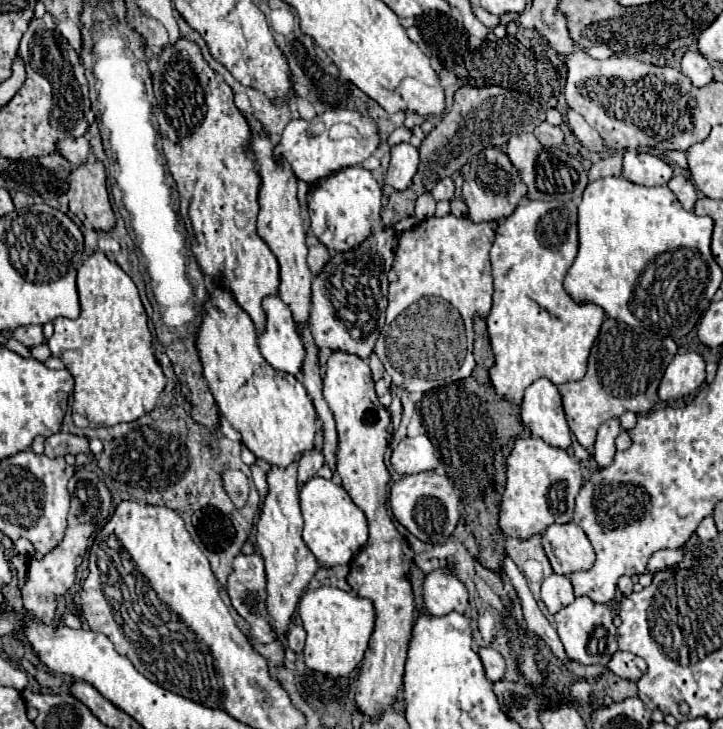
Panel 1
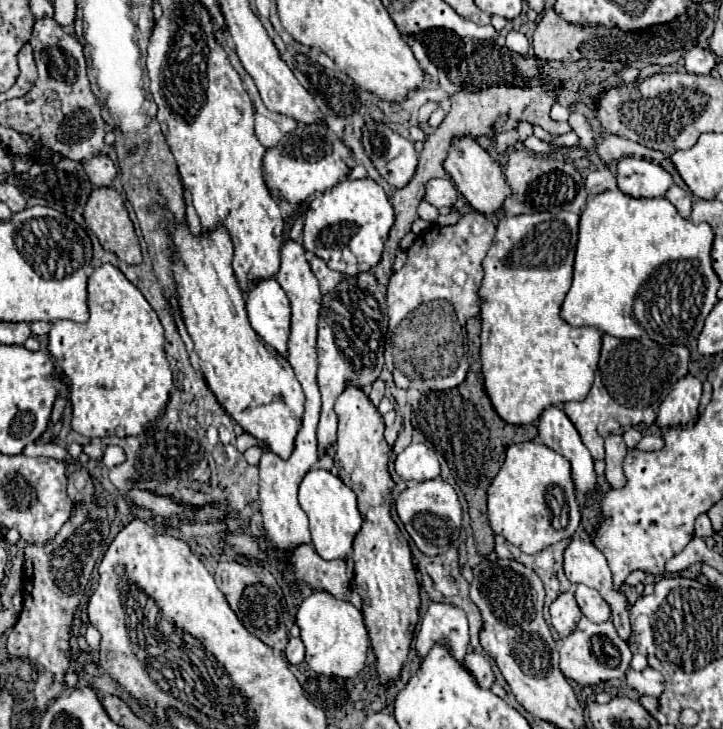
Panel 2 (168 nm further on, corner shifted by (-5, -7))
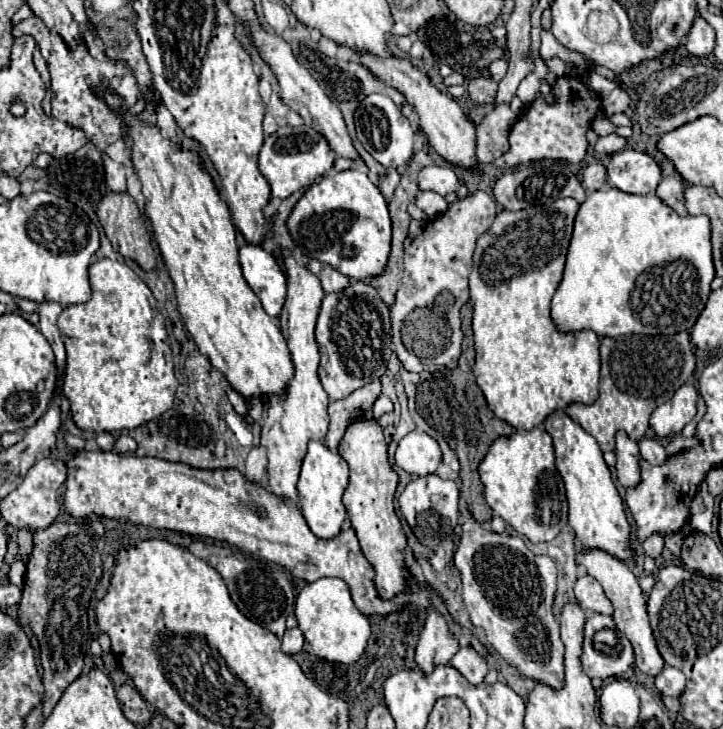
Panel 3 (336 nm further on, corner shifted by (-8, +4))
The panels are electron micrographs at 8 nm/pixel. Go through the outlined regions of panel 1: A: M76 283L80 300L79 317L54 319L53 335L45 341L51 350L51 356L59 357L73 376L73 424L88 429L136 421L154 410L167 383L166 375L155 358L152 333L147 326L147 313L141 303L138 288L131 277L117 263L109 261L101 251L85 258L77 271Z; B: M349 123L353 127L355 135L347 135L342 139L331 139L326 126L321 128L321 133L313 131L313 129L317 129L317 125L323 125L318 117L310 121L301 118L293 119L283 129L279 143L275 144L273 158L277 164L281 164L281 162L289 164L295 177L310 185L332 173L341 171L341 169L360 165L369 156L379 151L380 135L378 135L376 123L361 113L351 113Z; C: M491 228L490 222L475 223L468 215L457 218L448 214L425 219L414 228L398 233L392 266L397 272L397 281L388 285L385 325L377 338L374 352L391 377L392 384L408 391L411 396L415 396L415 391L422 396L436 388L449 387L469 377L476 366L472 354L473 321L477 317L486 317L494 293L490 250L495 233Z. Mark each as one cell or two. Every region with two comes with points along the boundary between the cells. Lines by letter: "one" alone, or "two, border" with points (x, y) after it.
A: one
B: one
C: one

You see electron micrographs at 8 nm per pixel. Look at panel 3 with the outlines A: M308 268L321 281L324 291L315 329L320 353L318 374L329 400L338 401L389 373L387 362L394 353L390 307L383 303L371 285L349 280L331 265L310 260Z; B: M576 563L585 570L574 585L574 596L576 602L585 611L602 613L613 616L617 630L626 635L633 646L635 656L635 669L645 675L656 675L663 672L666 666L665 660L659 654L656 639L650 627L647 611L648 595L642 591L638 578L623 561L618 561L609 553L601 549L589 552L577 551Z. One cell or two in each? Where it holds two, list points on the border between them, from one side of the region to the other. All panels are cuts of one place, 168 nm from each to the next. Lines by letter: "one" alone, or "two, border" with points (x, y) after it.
A: two, border (350, 280), (347, 287), (342, 291), (324, 294)
B: two, border (584, 573), (592, 576), (601, 585), (605, 595), (612, 604), (612, 615)

